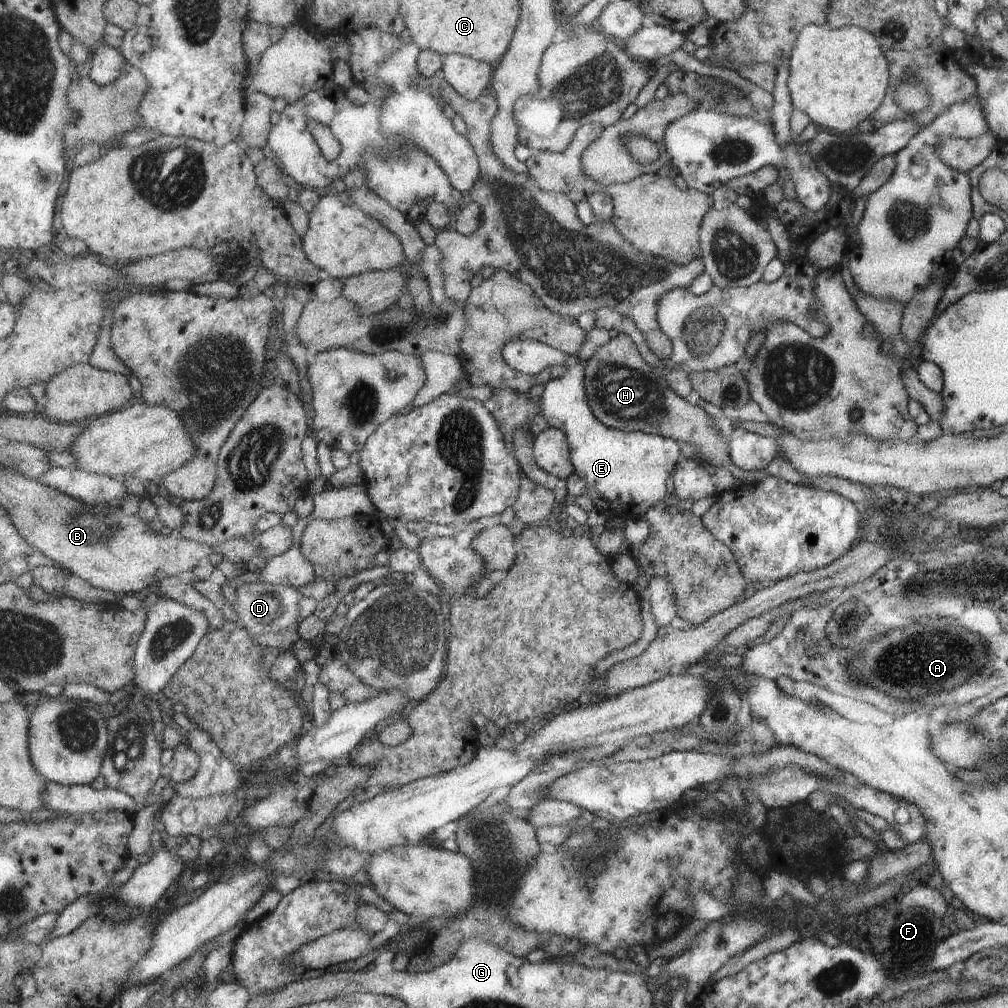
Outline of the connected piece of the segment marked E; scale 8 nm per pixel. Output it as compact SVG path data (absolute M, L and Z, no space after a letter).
M521 338L511 340L507 348L503 348L503 358L510 368L526 374L537 374L546 366L565 366L565 376L543 386L540 401L541 414L549 426L567 433L571 460L576 468L573 477L567 480L571 499L583 493L590 496L599 513L627 520L643 519L656 504L670 500L667 482L682 459L680 442L643 431L625 432L603 424L588 403L587 361L580 360L577 354L565 354L537 340Z

